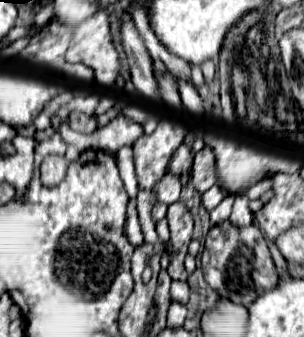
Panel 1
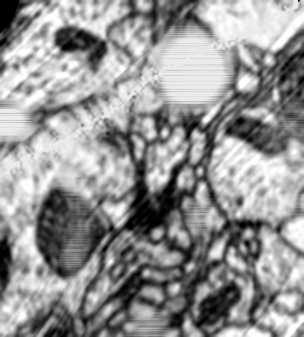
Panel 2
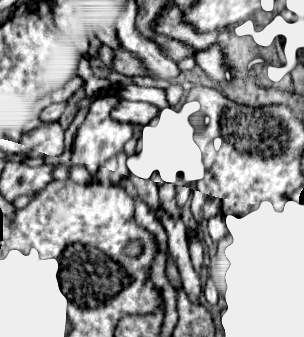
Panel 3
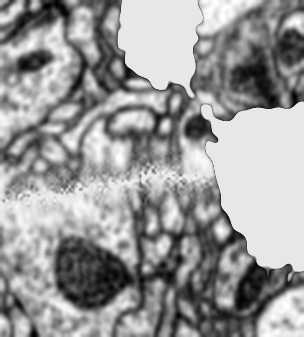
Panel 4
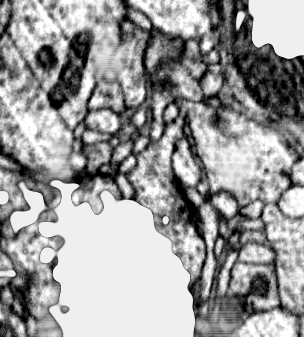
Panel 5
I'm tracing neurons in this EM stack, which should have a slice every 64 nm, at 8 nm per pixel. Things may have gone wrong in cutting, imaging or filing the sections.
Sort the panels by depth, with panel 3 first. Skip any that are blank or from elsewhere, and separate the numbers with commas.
3, 4, 1, 2, 5

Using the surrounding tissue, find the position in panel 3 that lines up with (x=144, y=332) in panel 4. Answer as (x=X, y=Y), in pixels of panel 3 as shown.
(x=152, y=334)

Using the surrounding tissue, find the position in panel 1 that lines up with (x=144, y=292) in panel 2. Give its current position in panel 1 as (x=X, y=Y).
(x=175, y=283)

